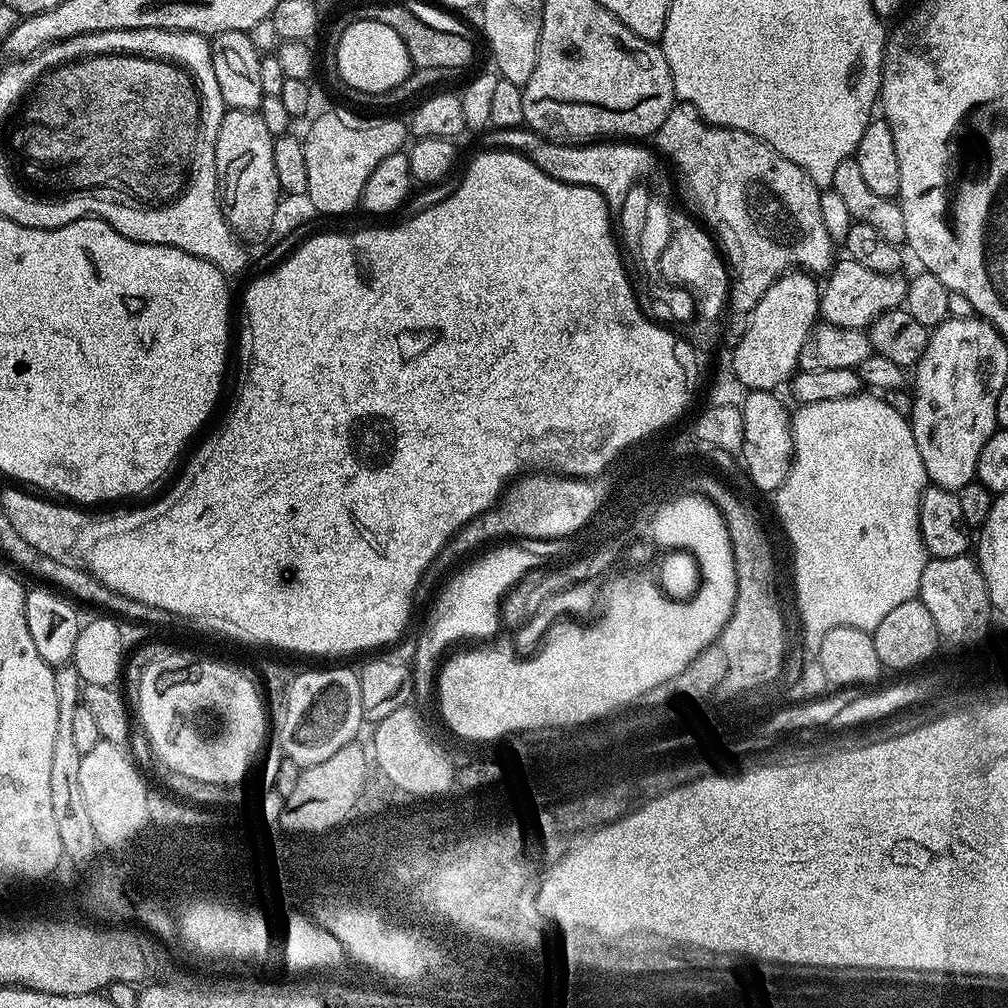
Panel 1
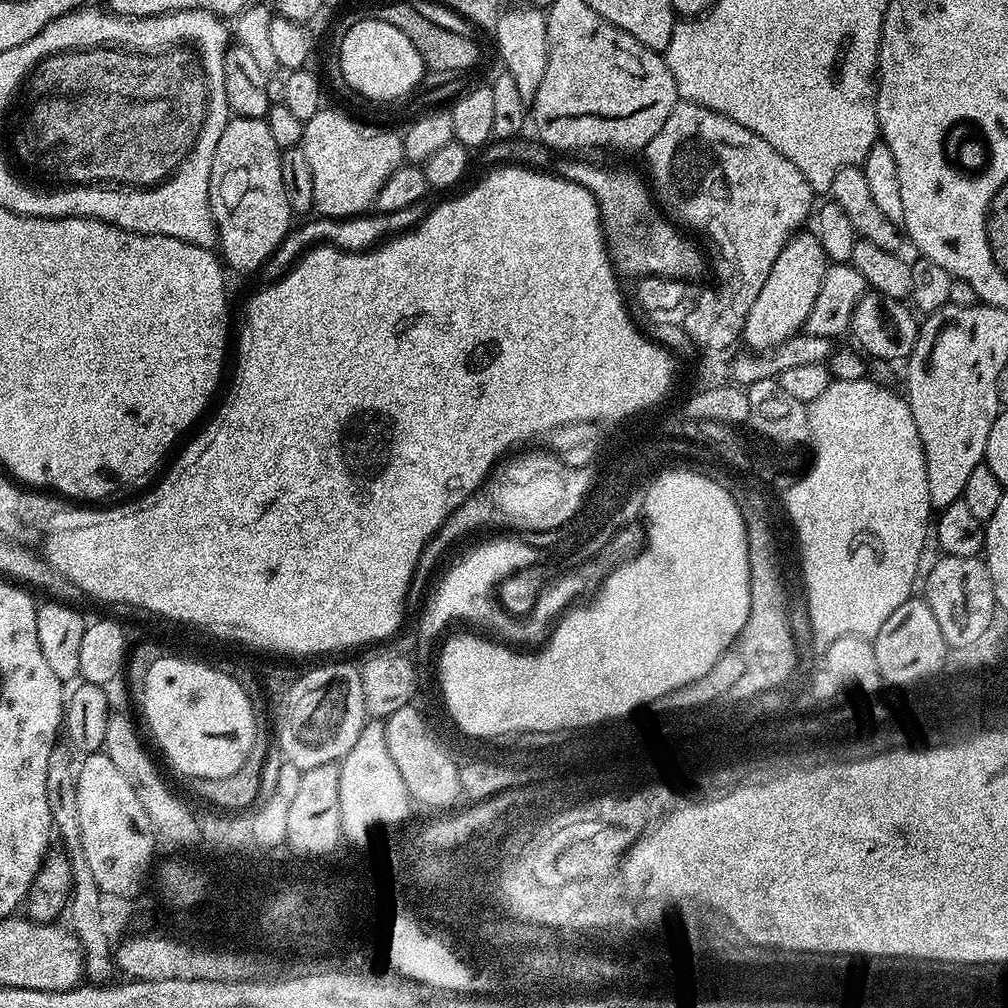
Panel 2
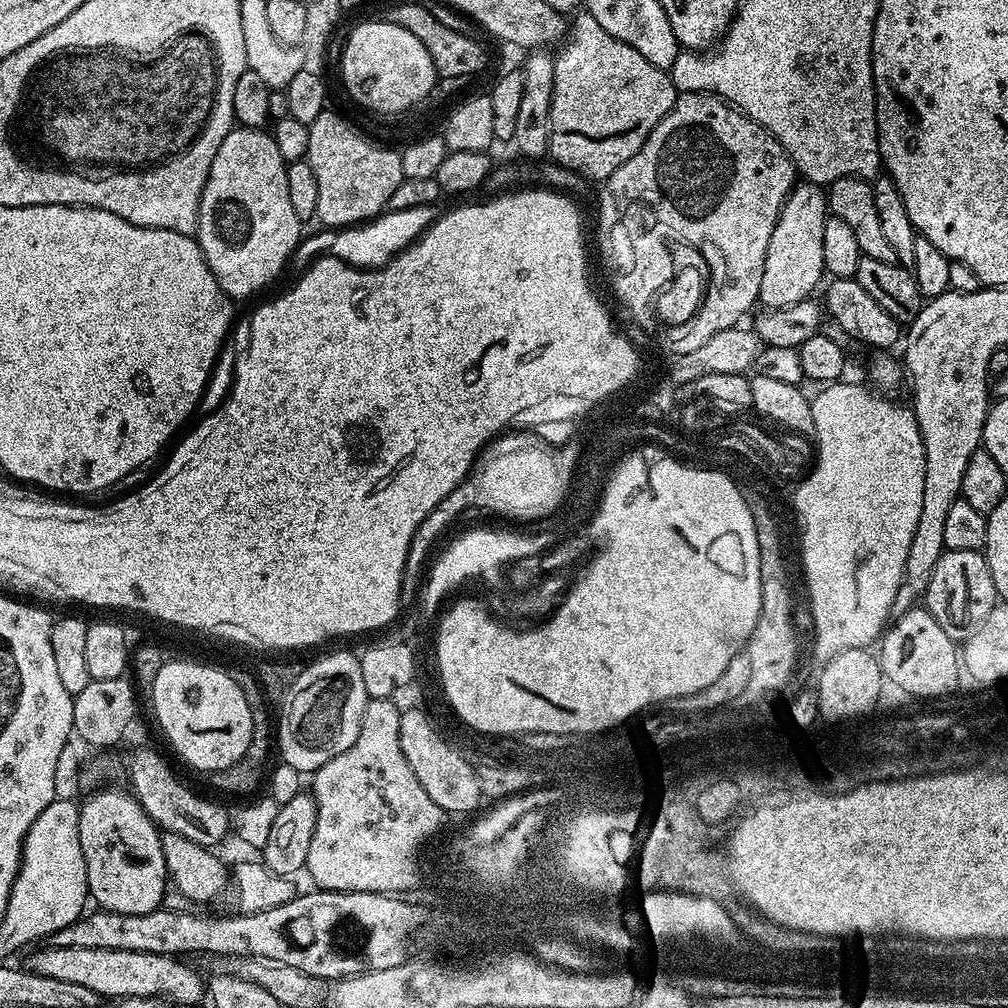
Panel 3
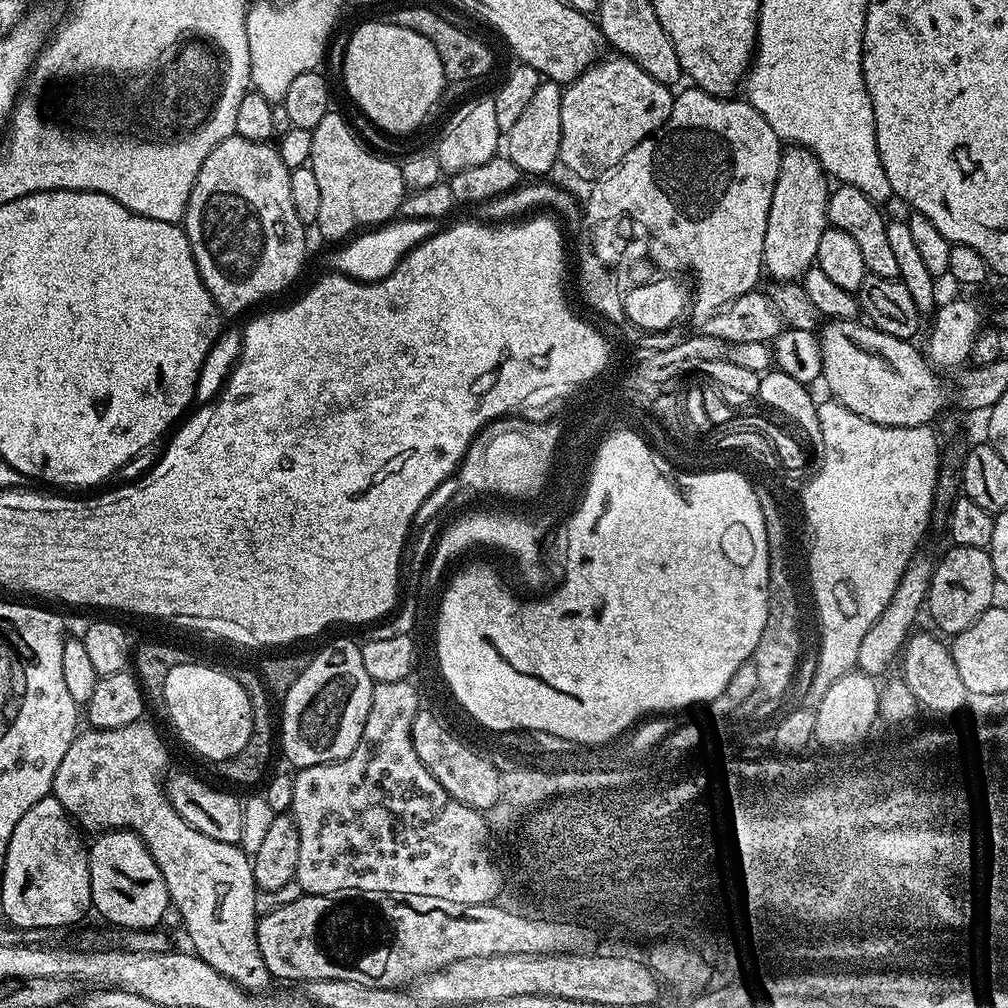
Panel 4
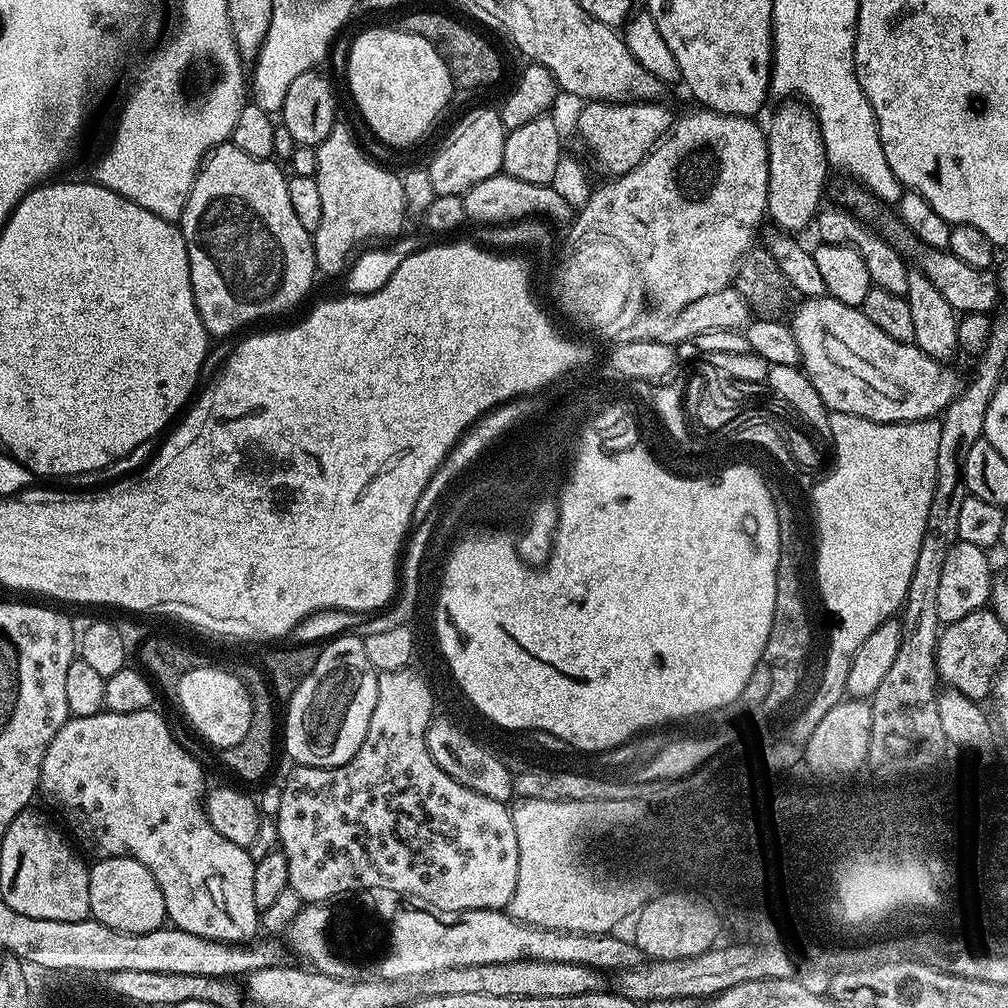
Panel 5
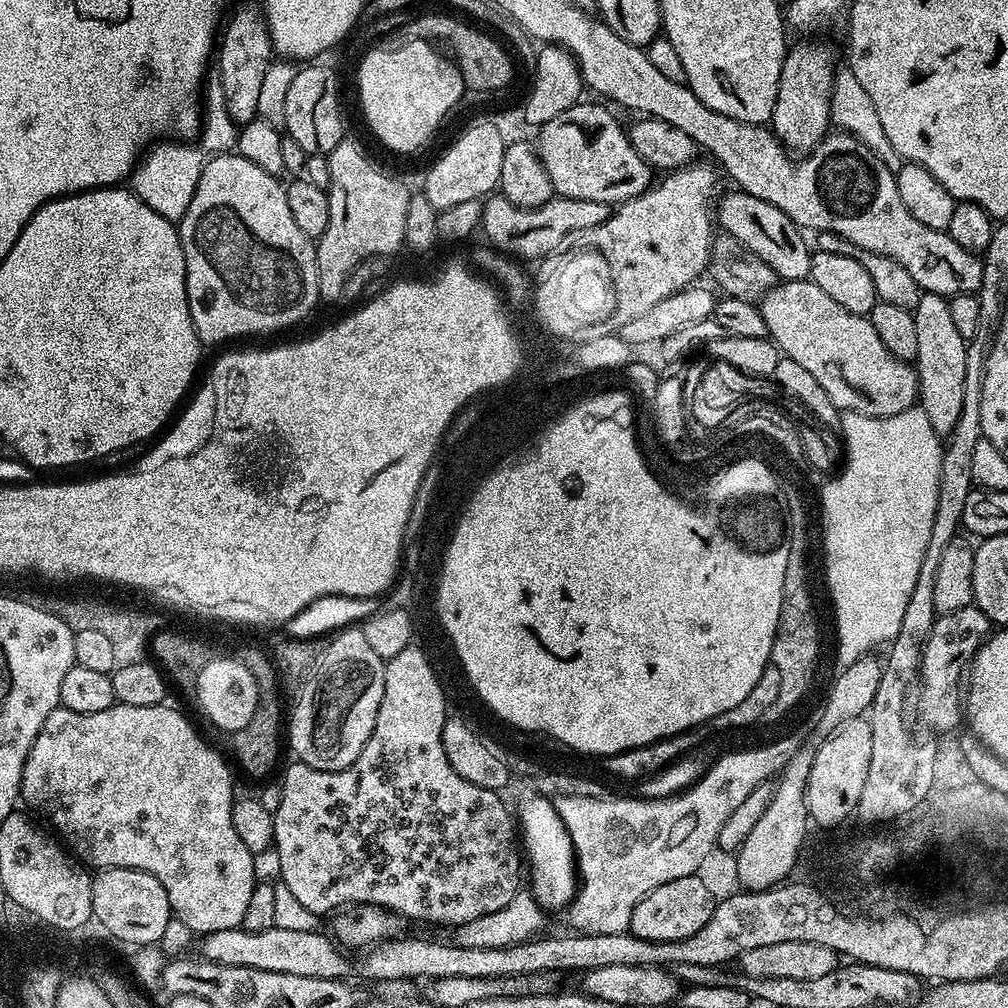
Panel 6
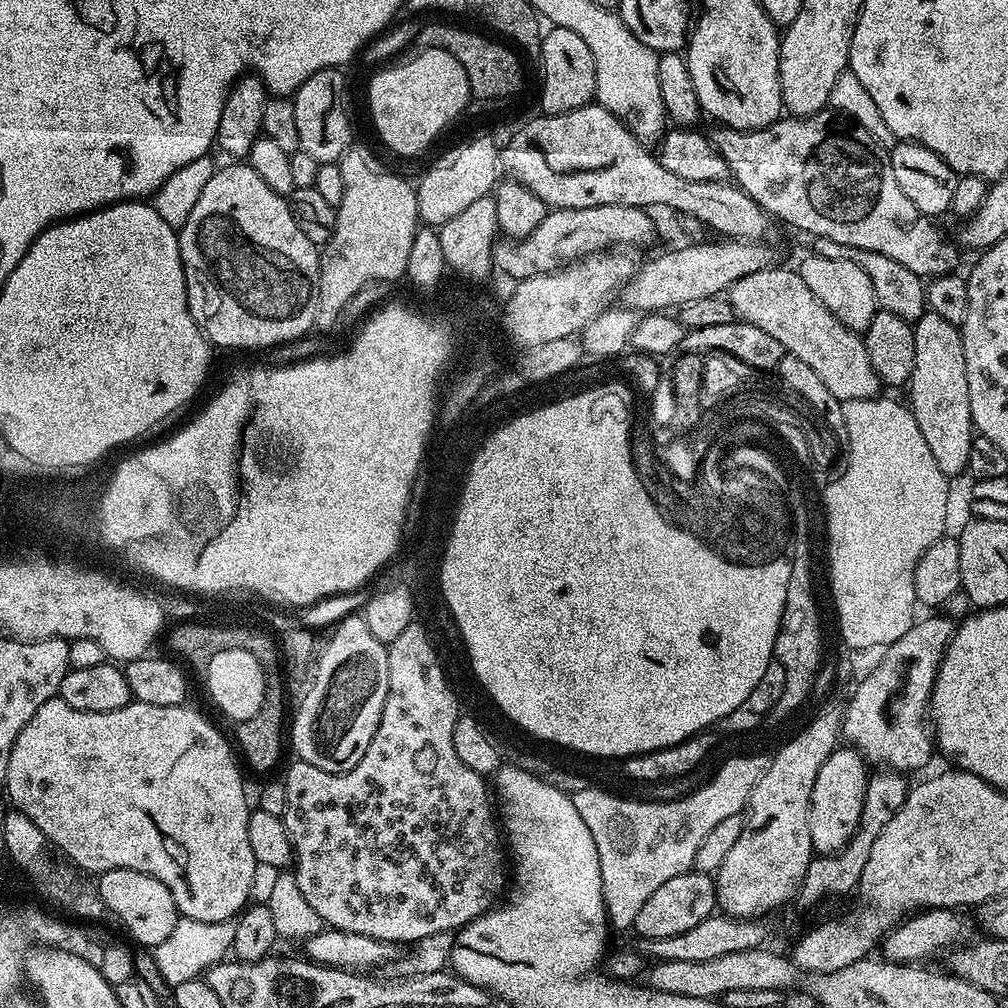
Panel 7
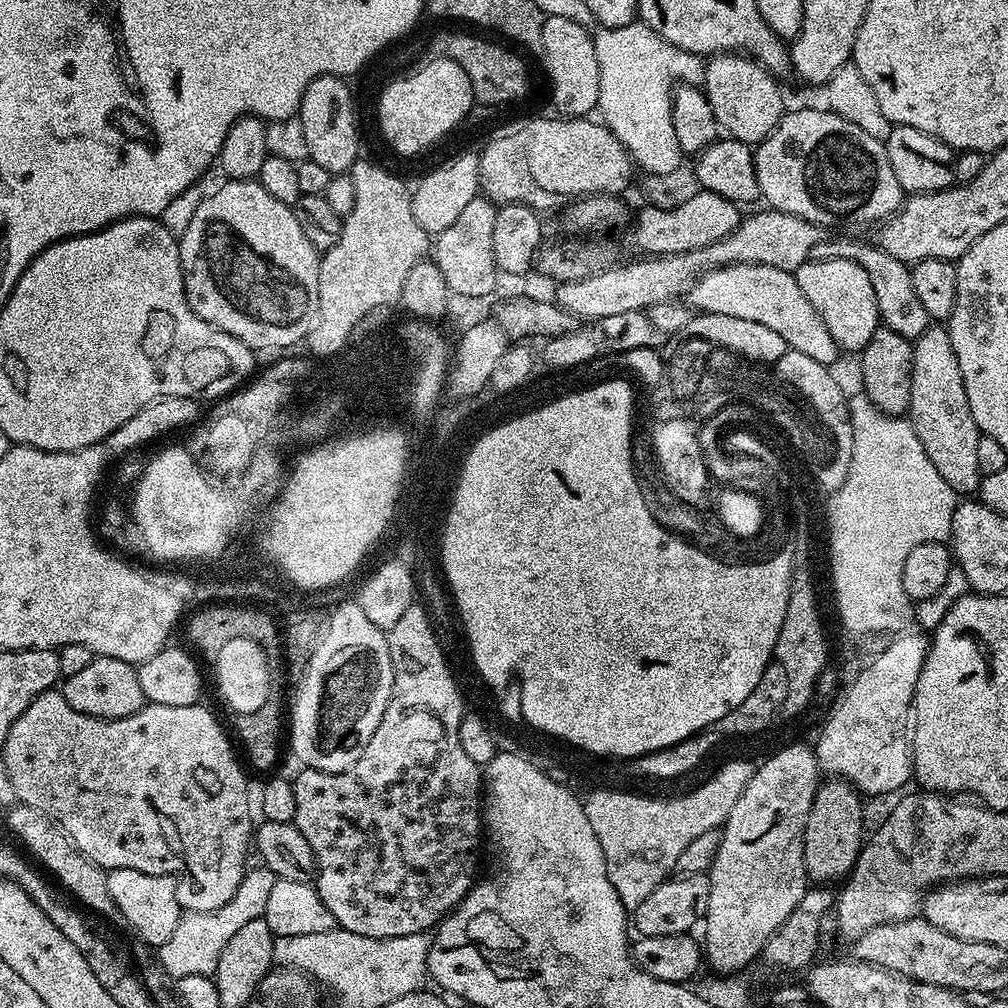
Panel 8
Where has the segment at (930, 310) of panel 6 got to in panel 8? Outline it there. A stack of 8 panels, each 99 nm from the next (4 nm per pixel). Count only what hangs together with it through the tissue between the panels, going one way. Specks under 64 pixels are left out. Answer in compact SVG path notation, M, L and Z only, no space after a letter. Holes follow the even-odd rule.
M929 326L913 343L907 415L914 434L918 434L918 442L922 442L922 450L926 450L926 458L934 462L934 470L946 478L952 491L957 494L975 493L980 486L977 451L982 433L974 422L974 414L970 414L966 386L962 386L962 370L958 370L958 358L954 358L954 346L950 346L947 327Z

